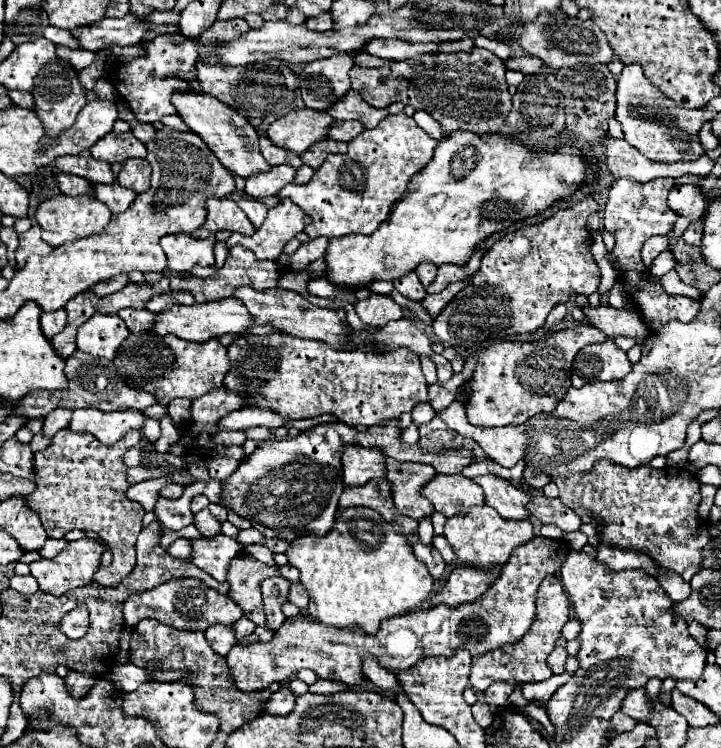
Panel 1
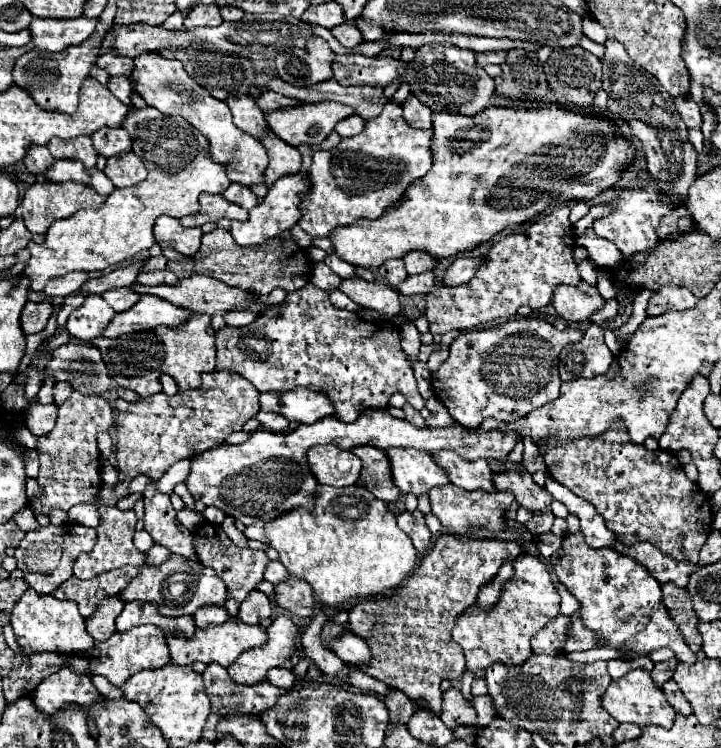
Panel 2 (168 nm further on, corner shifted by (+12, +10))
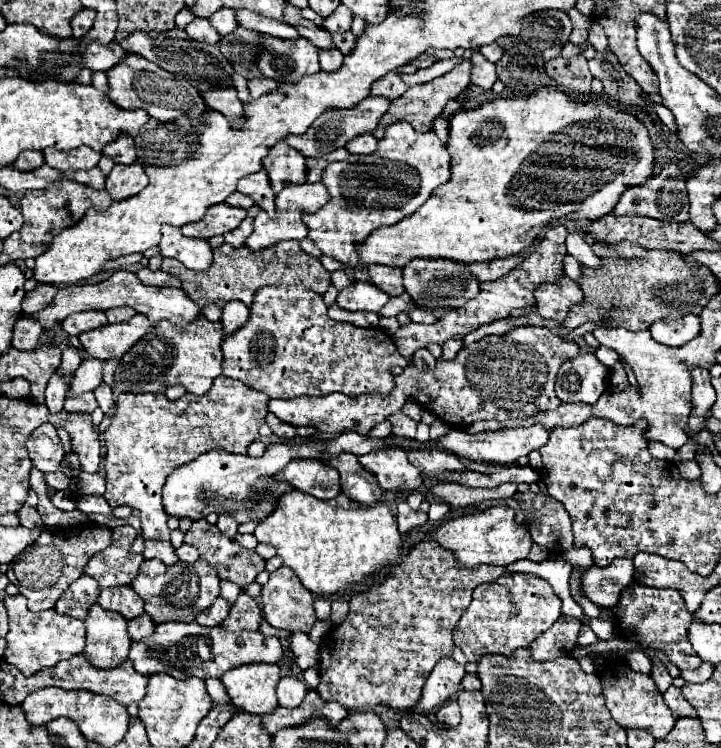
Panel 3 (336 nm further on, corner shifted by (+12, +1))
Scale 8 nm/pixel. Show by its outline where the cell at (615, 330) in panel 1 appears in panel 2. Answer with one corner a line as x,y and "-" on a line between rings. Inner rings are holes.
580,281
578,285
558,285
552,293
554,311
566,321
586,321
594,311
604,307
598,289

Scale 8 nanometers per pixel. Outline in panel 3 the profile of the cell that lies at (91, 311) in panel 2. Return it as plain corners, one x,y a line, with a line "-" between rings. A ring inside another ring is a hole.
76,312
64,320
62,330
68,332
70,336
80,336
80,334
100,328
104,324
108,324
104,312

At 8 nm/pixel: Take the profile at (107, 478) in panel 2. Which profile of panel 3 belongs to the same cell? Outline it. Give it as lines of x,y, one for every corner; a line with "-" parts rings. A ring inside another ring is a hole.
82,472
76,480
70,482
70,490
74,494
98,494
98,496
102,496
106,490
106,480
100,474

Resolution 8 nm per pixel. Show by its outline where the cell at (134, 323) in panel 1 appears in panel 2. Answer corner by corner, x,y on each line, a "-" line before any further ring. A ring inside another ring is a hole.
118,287
118,289
110,289
106,291
104,295
104,301
116,311
116,313
122,313
122,311
128,311
132,305
138,303
140,297
136,297
128,287

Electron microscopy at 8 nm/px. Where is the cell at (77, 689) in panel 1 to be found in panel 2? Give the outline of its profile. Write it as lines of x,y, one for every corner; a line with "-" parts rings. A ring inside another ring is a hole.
60,669
60,673
54,673
44,679
30,697
38,711
52,715
60,711
66,703
90,707
92,703
100,701
102,695
98,693
90,677
76,675
70,669

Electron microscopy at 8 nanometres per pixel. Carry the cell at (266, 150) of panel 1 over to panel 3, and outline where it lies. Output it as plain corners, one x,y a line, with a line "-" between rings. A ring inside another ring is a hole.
222,88
222,90
212,90
202,94
204,102
208,104
208,108
224,114
234,126
244,126
244,106
238,100
238,94
234,88

